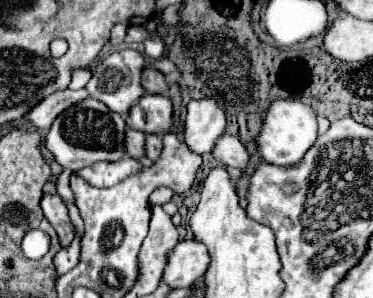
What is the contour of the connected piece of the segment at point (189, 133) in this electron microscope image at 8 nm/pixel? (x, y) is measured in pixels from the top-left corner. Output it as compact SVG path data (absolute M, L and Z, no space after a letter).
M192 99L186 113L184 143L198 155L210 153L226 129L226 111L212 99Z

